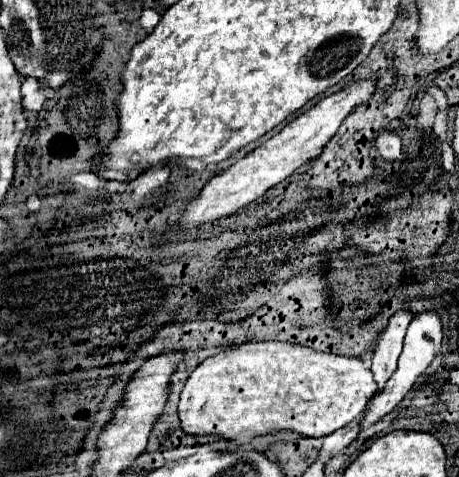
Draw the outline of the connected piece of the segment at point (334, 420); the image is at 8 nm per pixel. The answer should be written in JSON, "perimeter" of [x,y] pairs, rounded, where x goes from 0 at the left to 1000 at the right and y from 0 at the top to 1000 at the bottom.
{"perimeter":[[[573,715],[534,719],[529,727],[495,727],[434,761],[394,820],[386,870],[394,878],[394,899],[407,912],[468,912],[512,925],[516,933],[599,904],[638,904],[656,916],[704,920],[773,878],[813,828],[817,799],[808,774],[778,748],[695,740],[660,723],[630,723],[612,715]]]}

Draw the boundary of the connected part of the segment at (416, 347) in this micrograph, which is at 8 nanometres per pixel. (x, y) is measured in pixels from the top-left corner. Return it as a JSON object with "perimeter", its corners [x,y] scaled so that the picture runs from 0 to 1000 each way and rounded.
{"perimeter":[[[917,656],[917,660],[904,660],[900,673],[891,677],[891,690],[887,690],[887,706],[882,706],[882,723],[878,723],[878,740],[869,748],[869,769],[861,778],[861,786],[852,786],[852,795],[843,799],[843,811],[839,820],[830,820],[826,828],[817,828],[808,841],[804,841],[804,862],[791,878],[791,891],[786,899],[800,899],[808,895],[813,887],[821,887],[830,874],[839,874],[882,828],[887,820],[900,811],[900,803],[908,799],[908,790],[935,769],[935,761],[948,753],[948,744],[956,740],[961,732],[961,715],[965,715],[965,694],[961,694],[961,669],[952,656]]]}

